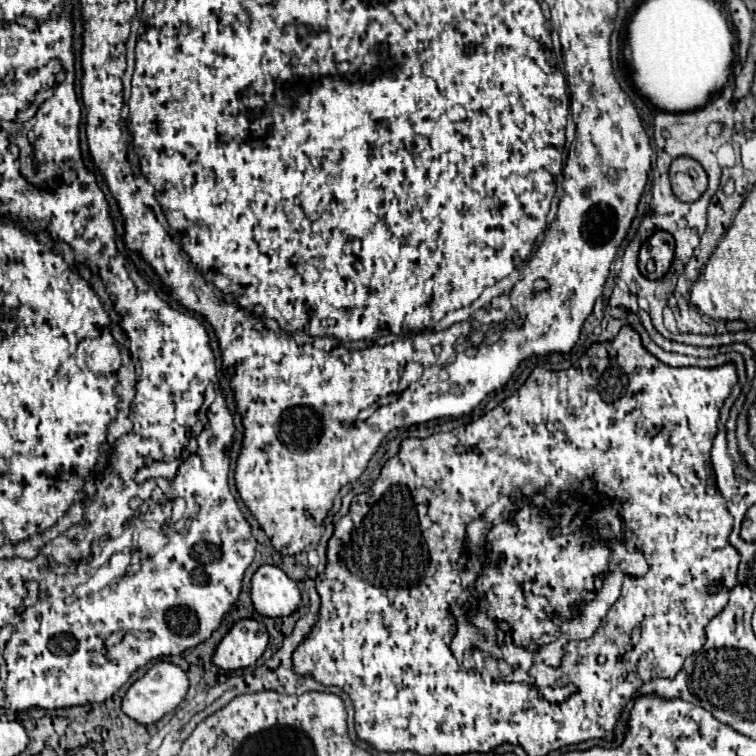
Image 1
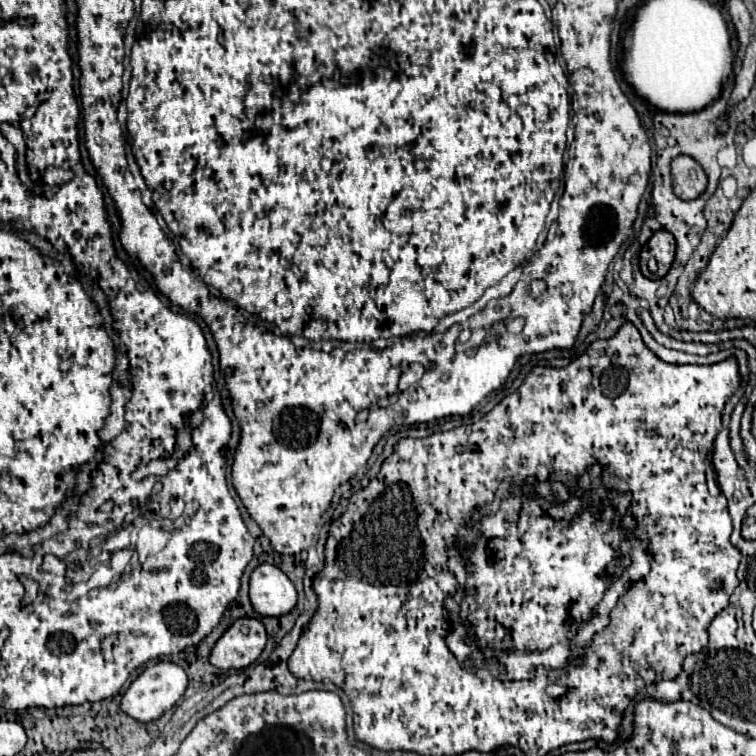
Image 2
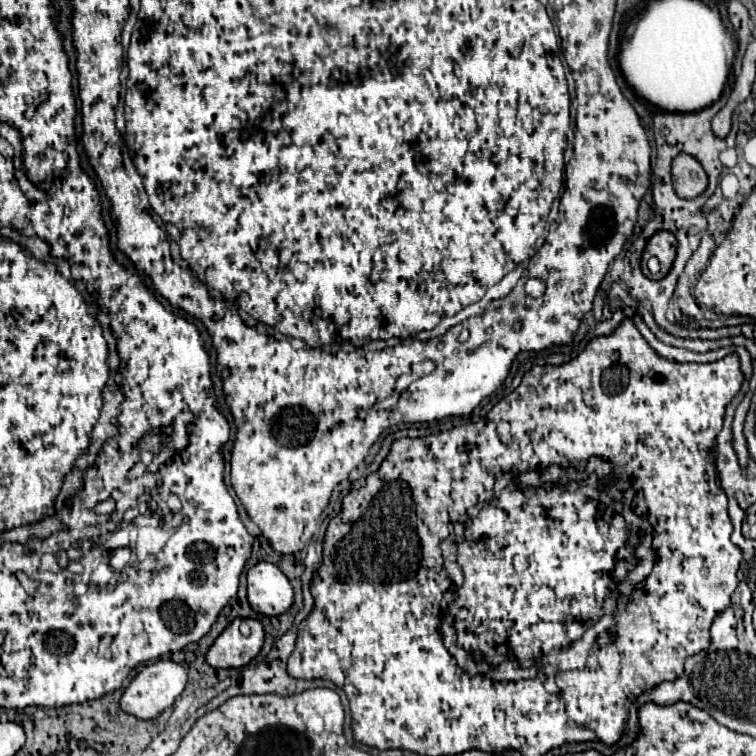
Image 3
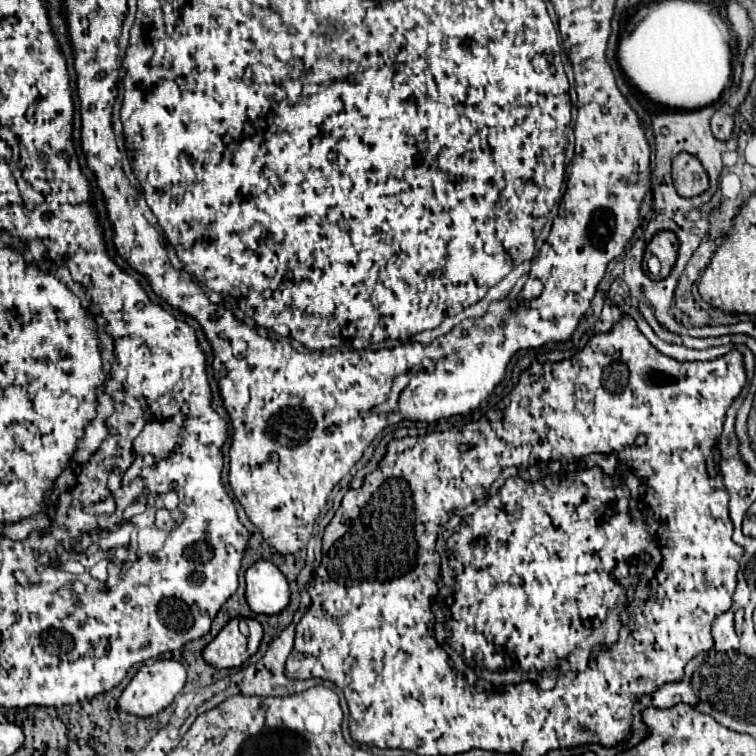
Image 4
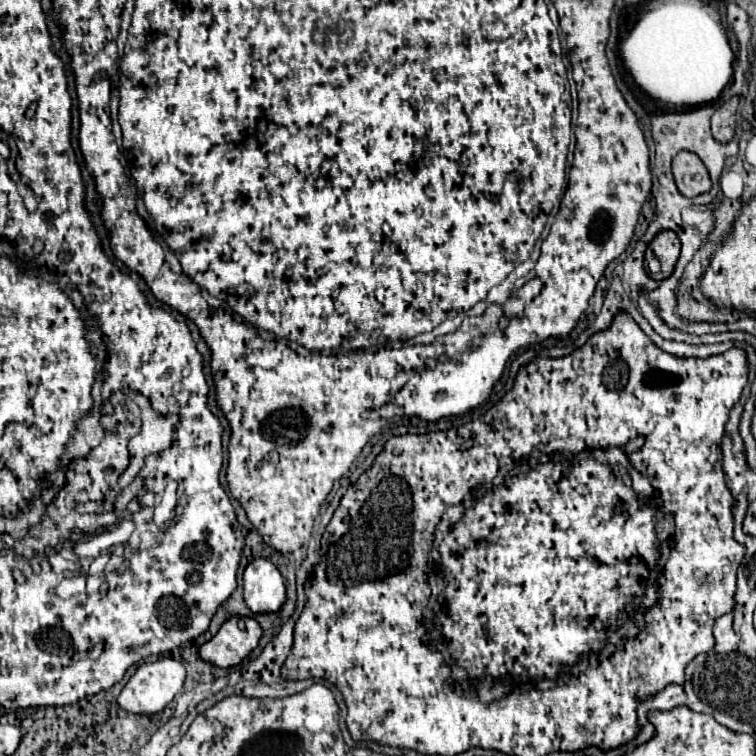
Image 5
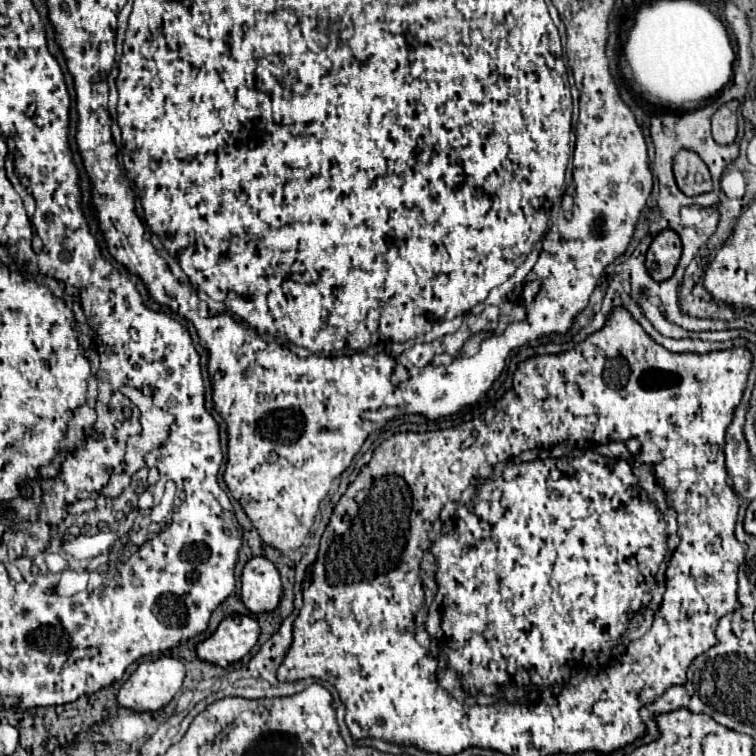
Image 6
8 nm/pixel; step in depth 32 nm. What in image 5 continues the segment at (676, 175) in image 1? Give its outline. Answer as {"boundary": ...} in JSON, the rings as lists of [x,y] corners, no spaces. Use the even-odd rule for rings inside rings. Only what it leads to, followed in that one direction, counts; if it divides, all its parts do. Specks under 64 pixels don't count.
{"boundary":[[[686,150],[678,152],[672,160],[672,172],[678,190],[688,198],[704,194],[712,188],[708,170],[694,152],[686,152]]]}

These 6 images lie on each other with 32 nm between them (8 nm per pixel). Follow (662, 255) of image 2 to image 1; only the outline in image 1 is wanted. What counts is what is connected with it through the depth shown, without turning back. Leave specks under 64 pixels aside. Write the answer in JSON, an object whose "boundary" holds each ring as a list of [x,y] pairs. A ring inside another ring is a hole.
{"boundary":[[[658,230],[640,248],[640,270],[646,278],[658,280],[668,272],[668,268],[672,264],[672,258],[674,258],[674,238],[672,238],[670,232]],[[650,258],[656,262],[656,272],[654,274],[648,274],[648,270],[646,270],[646,262]]]}

